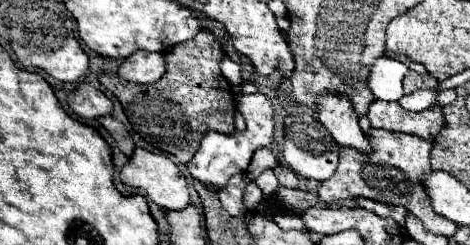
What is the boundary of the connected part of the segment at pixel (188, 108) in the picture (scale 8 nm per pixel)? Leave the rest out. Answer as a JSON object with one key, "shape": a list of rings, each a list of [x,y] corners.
{"shape":[[[199,30],[191,42],[181,42],[165,56],[167,72],[159,82],[151,86],[133,84],[111,72],[103,72],[99,82],[119,98],[135,132],[139,132],[151,146],[173,154],[179,162],[187,164],[195,156],[203,134],[209,130],[221,134],[235,132],[233,116],[237,98],[231,84],[221,74],[223,58],[225,50],[219,38],[209,34],[209,30]]]}

